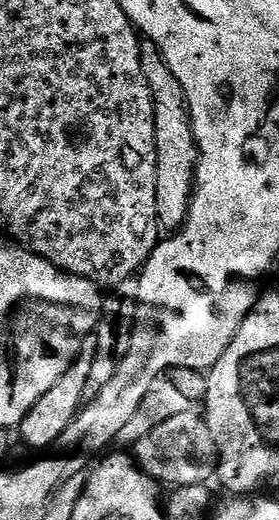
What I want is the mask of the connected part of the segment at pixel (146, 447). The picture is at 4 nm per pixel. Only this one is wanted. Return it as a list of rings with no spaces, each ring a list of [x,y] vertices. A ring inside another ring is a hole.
[[[191,411],[184,415],[175,415],[172,419],[167,419],[165,423],[160,423],[153,431],[148,431],[144,439],[140,439],[132,446],[132,456],[138,465],[149,477],[166,487],[177,487],[180,485],[205,485],[215,476],[218,468],[218,452],[216,443],[212,443],[212,431],[208,431],[208,423],[205,416],[196,415]]]

